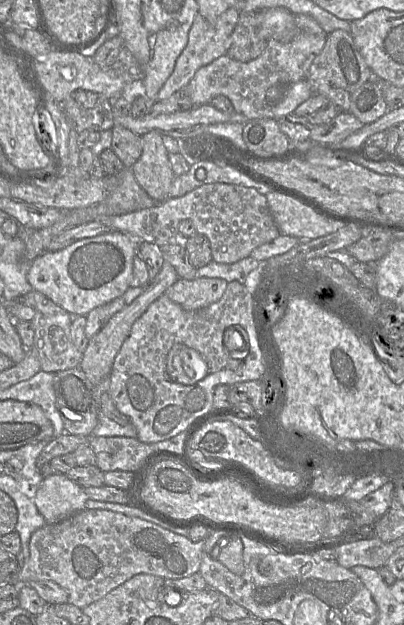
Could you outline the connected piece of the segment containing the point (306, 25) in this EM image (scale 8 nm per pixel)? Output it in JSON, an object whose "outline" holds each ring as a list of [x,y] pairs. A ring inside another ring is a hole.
{"outline":[[[294,16],[298,33],[291,42],[268,40],[263,53],[251,61],[237,61],[225,54],[198,69],[188,84],[193,107],[209,104],[214,97],[223,95],[231,101],[234,112],[246,116],[249,120],[274,118],[271,104],[267,101],[267,91],[272,87],[285,88],[307,79],[310,66],[322,51],[328,35],[311,16]]]}

